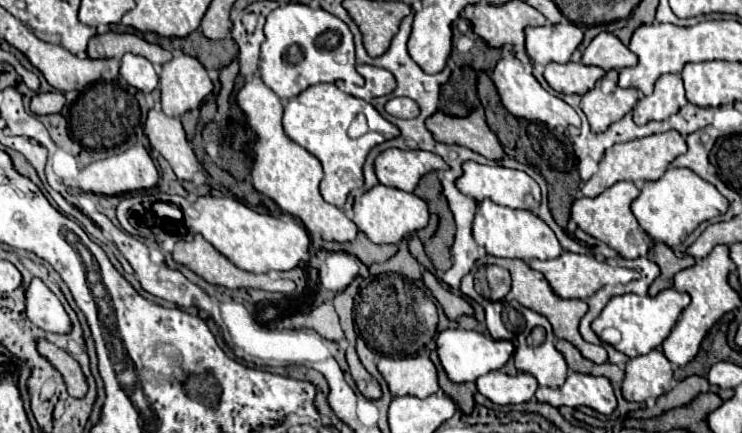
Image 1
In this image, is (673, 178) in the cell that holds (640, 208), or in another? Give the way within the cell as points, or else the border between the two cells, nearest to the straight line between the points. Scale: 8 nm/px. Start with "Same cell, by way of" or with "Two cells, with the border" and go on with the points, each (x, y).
Same cell, by way of (656, 192)

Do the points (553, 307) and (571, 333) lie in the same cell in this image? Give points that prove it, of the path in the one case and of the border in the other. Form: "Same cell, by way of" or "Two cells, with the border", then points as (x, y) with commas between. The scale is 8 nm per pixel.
Same cell, by way of (565, 320)

